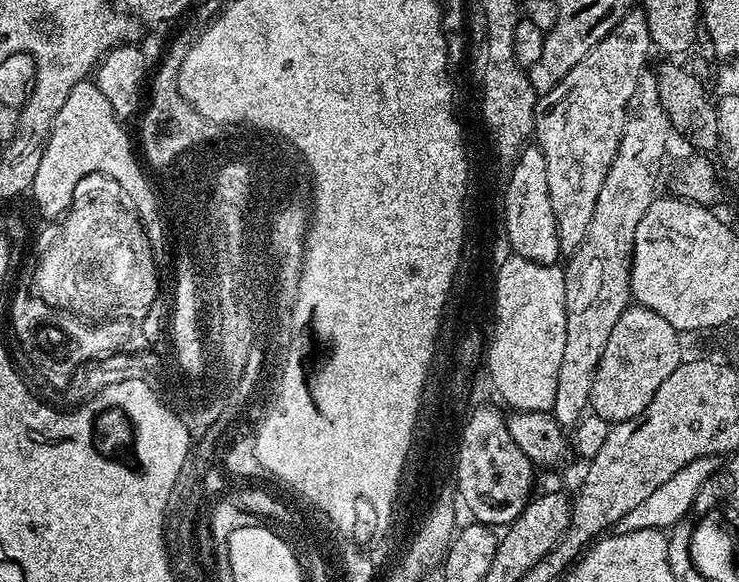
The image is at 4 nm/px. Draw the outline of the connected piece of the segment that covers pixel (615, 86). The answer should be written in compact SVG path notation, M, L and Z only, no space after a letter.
M643 7L632 8L624 15L622 22L614 26L599 40L550 91L543 93L536 101L535 143L546 158L546 178L550 186L550 206L554 210L556 229L560 239L561 253L571 254L584 240L586 230L590 226L590 218L594 214L594 206L598 202L598 190L602 190L602 182L606 182L606 174L616 157L620 139L624 133L624 123L630 115L630 105L636 95L636 83L640 80L644 63L648 60L648 51L654 45L650 38L650 30L646 22Z

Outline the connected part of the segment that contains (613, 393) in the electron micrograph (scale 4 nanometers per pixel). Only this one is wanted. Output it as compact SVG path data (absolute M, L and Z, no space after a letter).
M630 306L614 322L614 330L610 330L610 338L606 338L606 348L602 350L602 358L596 367L594 382L590 386L588 403L591 411L609 425L634 418L646 410L650 398L674 374L674 370L682 362L680 356L681 333L677 332L662 314L654 314L654 310Z

